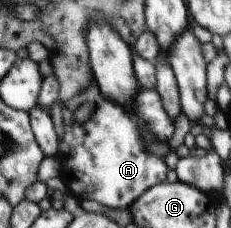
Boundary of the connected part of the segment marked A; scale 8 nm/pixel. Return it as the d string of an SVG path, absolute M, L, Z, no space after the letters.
M95 78L85 89L83 97L93 101L87 103L95 105L93 115L84 125L75 121L73 109L65 109L63 113L64 131L59 141L58 155L61 157L60 171L64 185L68 194L79 201L91 199L110 209L127 209L150 187L165 181L168 170L163 157L153 155L145 147L143 127L147 127L157 139L169 139L173 135L173 121L165 113L157 90L139 86L131 111L125 105L105 99Z

